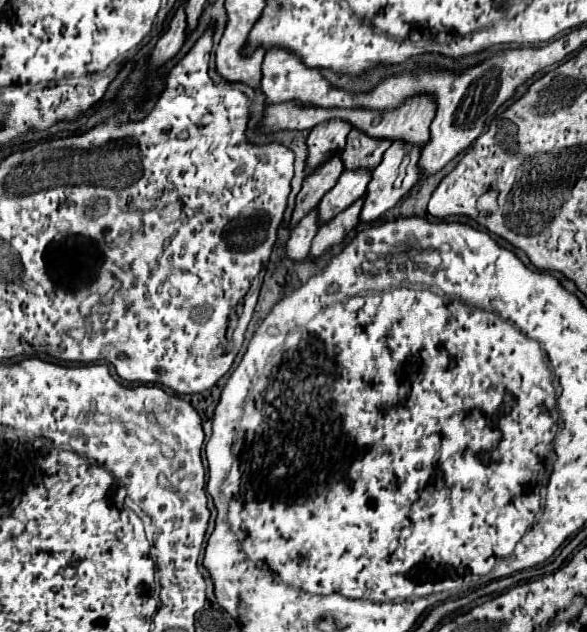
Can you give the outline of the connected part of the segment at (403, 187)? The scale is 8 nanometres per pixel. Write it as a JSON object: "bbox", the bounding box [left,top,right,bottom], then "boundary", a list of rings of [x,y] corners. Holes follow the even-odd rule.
{"bbox":[361,142,425,222],"boundary":[[[393,142],[391,148],[383,154],[381,164],[373,170],[373,178],[367,186],[367,198],[361,210],[361,220],[373,222],[377,220],[383,212],[393,208],[411,188],[413,184],[421,178],[421,166],[419,166],[419,156],[425,146],[419,146],[419,150],[413,150],[413,146],[401,146],[401,142]],[[405,168],[405,172],[403,172]]]}

